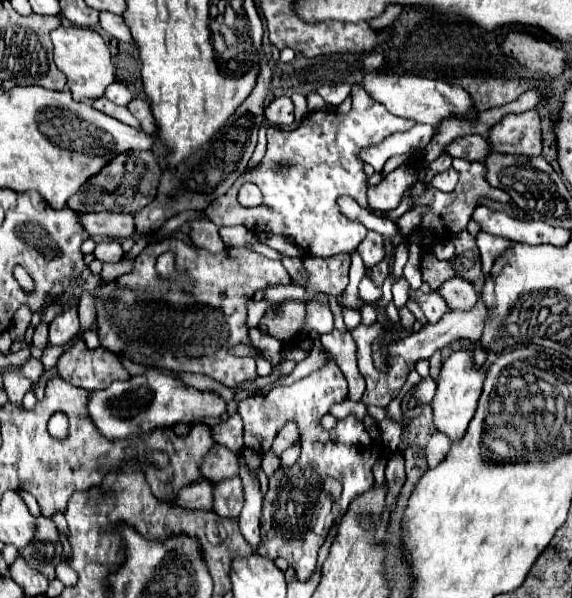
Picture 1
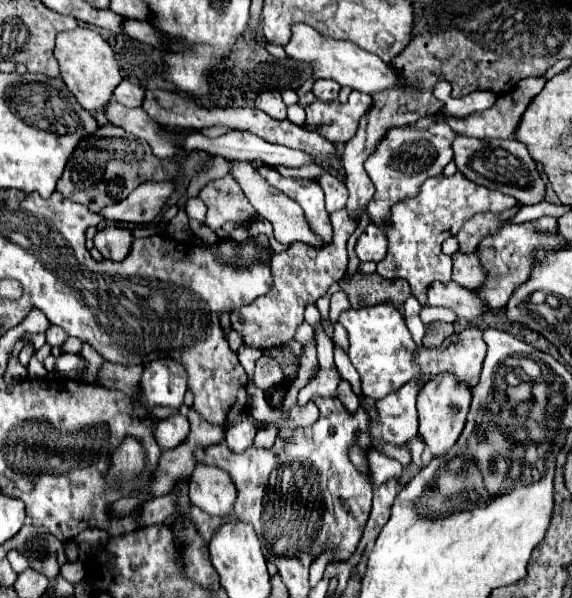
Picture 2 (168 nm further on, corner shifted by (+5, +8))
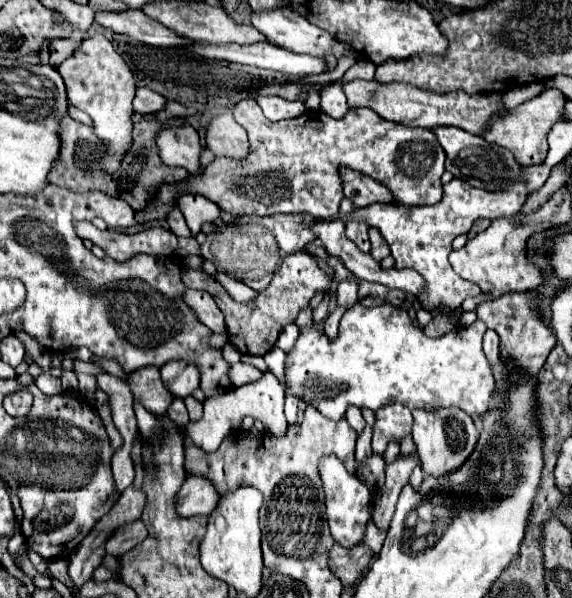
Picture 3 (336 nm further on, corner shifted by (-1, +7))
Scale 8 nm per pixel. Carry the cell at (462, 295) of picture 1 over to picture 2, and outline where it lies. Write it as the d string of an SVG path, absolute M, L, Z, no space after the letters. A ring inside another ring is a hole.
M459 251L453 255L453 281L467 289L483 287L485 267L481 267L477 253L461 253Z

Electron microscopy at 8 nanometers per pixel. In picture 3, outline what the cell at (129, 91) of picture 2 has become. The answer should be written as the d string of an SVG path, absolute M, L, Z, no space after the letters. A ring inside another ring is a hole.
M137 88L135 100L133 100L133 108L137 112L157 112L161 110L165 104L165 98L149 88Z

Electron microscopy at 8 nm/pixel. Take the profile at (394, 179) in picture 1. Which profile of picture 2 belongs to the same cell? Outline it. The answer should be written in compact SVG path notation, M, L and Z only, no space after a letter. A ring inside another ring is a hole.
M341 209L331 213L333 243L325 249L311 247L307 243L293 243L287 251L271 257L273 285L269 293L261 295L253 303L231 311L231 329L235 329L245 345L257 349L271 349L285 345L293 339L297 325L303 321L303 309L307 303L315 303L327 289L337 283L347 271L347 239L355 231L357 221L351 221L347 211Z

